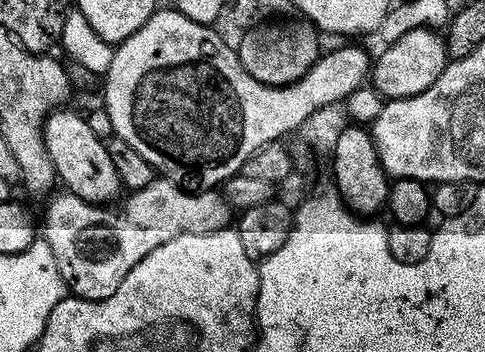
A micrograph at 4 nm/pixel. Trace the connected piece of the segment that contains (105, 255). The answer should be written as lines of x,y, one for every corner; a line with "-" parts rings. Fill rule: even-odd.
158,177
148,187
129,192
127,196
121,209
83,201
67,191
57,192
51,198
44,221
42,217
42,237
54,251
58,271
71,296
86,301
106,299
122,287
122,279
154,248
178,235
209,234
225,229
232,221
232,209
216,189
191,193

